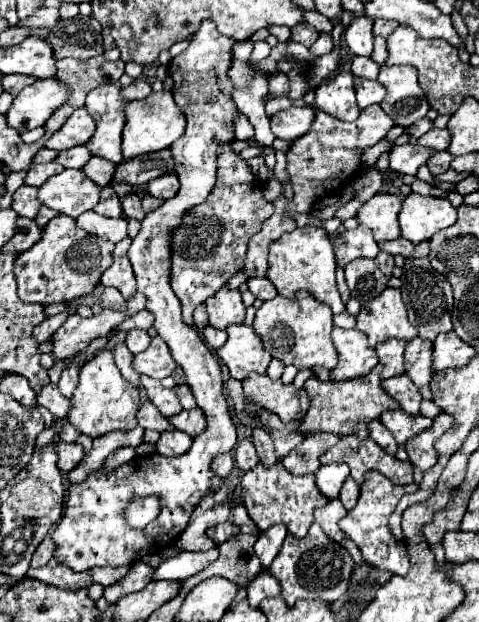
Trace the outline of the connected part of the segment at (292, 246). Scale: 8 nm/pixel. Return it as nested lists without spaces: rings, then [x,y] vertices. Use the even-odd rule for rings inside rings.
[[[304,226],[304,228],[296,228],[292,232],[282,234],[276,242],[272,242],[268,262],[270,262],[270,270],[268,270],[266,278],[276,286],[278,294],[292,298],[292,296],[296,296],[296,292],[304,290],[304,292],[312,294],[318,302],[330,306],[334,314],[346,312],[346,306],[336,288],[334,248],[332,248],[328,234],[322,228]]]

